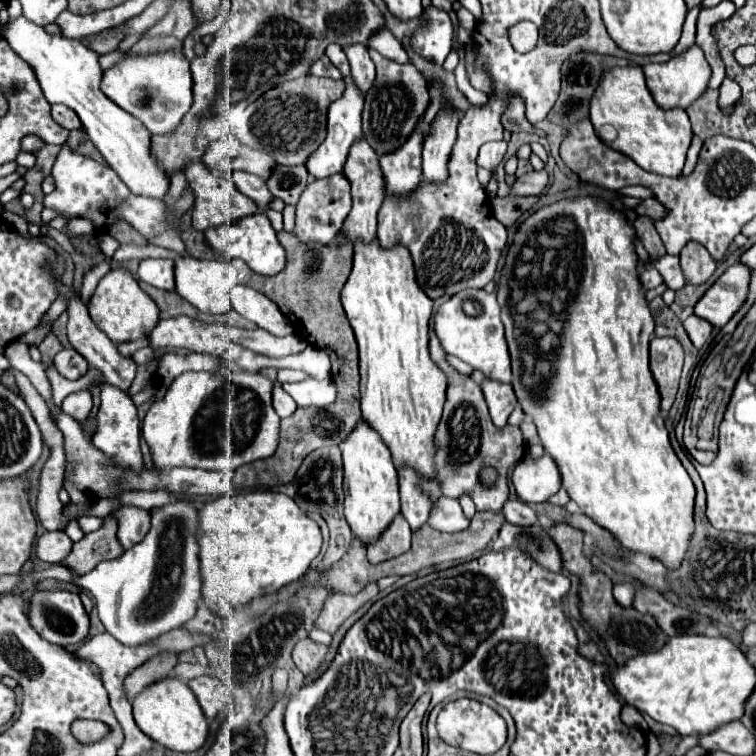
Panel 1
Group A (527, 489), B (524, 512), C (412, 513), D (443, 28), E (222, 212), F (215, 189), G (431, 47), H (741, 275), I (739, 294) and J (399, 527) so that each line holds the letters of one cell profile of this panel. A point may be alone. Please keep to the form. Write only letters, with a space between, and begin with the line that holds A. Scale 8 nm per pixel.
A
B
C
D G
E F
H I
J

